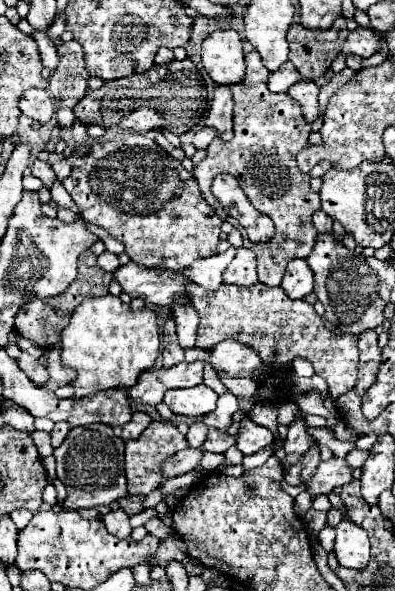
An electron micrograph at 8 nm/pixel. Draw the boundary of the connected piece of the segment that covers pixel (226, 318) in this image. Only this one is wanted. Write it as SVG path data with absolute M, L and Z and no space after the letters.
M221 284L217 290L205 290L201 286L187 286L187 296L191 298L193 306L199 312L201 326L197 332L197 344L201 346L215 346L223 340L235 338L237 342L253 348L261 362L263 362L263 380L257 382L257 392L251 400L239 398L239 410L245 414L239 422L239 434L235 438L237 448L247 456L255 454L261 448L271 444L271 434L263 426L257 426L249 418L249 410L253 402L287 402L291 400L289 390L289 366L295 358L305 358L313 364L315 374L319 374L327 386L333 398L345 394L355 386L357 382L357 362L359 362L359 350L357 350L357 336L353 334L333 334L325 328L319 314L315 314L313 306L305 300L291 300L283 294L281 286L269 287L265 284L257 284L251 288L239 288L239 286L227 286Z

